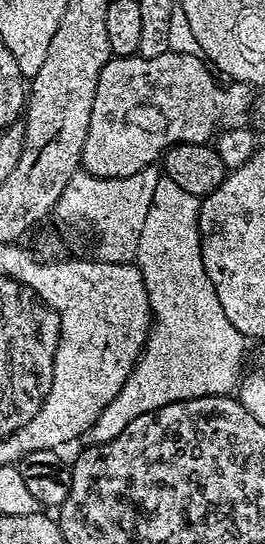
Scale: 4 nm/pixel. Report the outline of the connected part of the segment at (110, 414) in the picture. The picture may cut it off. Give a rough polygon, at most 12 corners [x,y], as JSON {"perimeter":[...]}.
{"perimeter":[[157,184],[134,259],[154,323],[86,433],[237,387],[200,253],[201,197]]}

